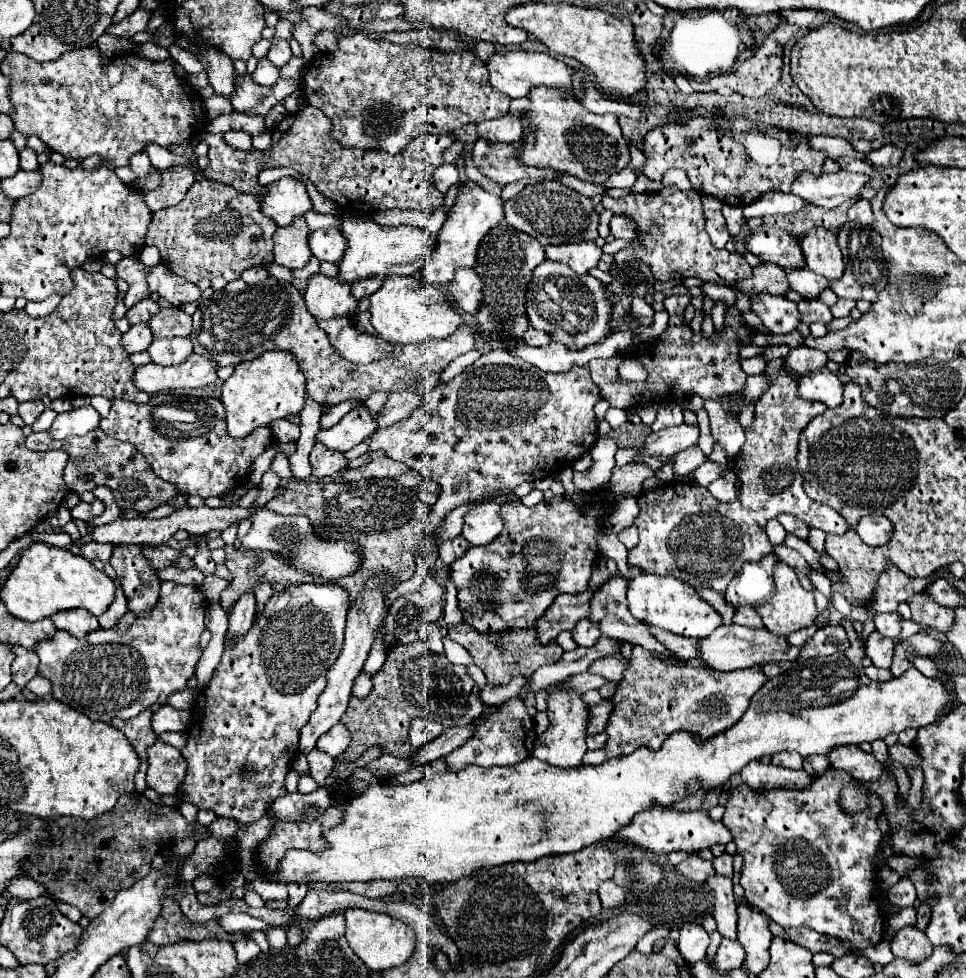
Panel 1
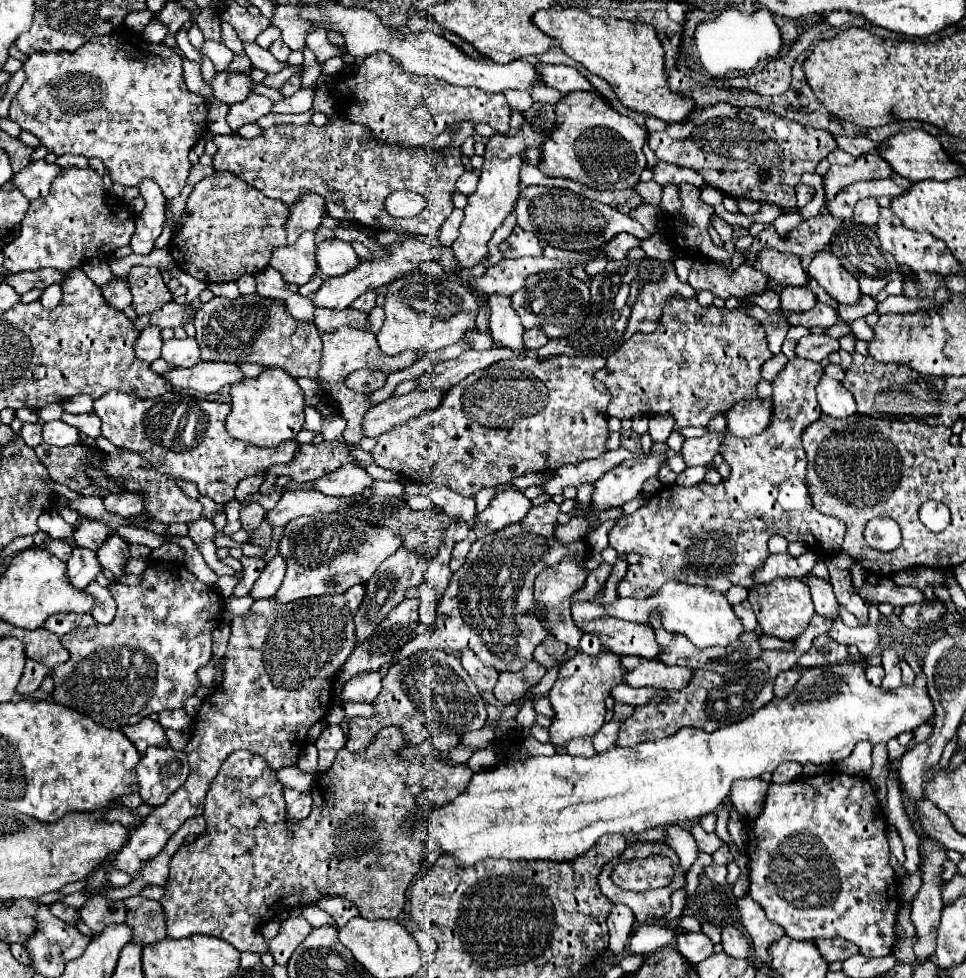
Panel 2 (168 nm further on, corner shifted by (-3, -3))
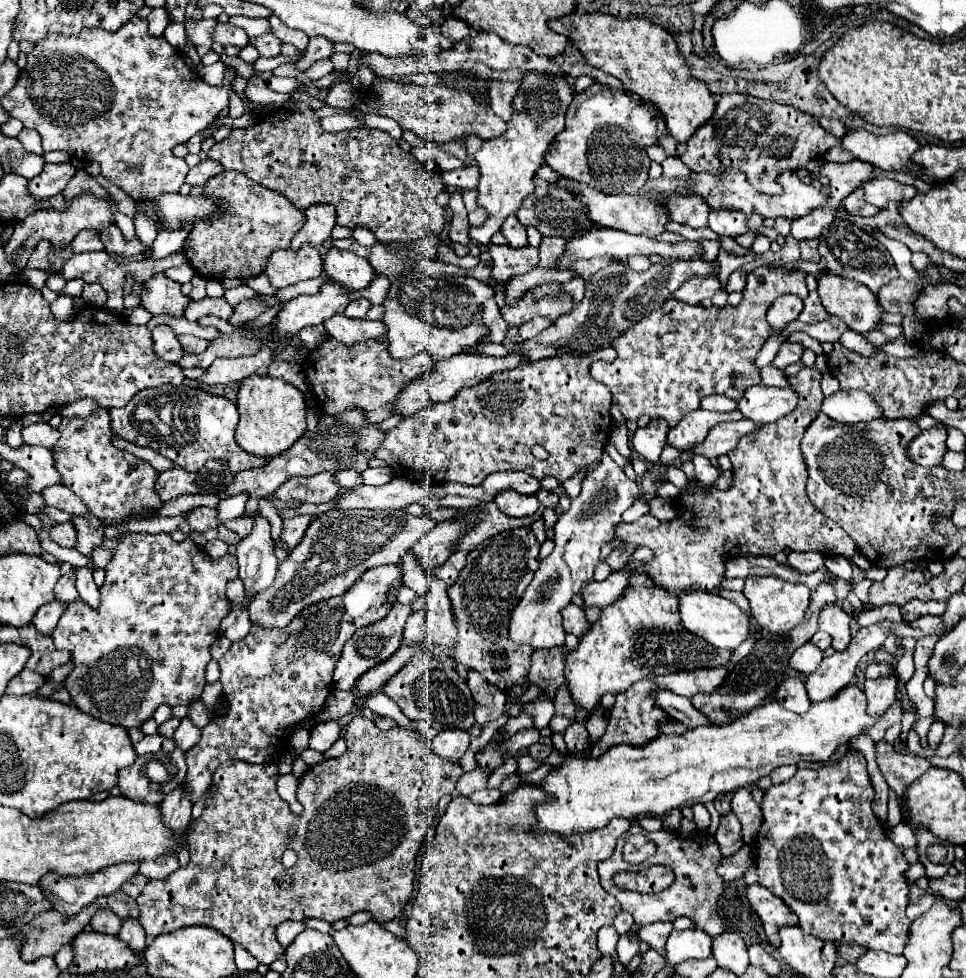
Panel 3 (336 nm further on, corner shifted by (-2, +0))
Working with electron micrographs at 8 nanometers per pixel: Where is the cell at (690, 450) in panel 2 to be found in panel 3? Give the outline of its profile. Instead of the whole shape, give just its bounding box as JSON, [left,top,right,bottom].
[693,419,759,459]

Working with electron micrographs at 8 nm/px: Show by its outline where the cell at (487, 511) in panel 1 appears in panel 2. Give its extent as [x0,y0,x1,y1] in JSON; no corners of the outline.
[472,490,532,538]

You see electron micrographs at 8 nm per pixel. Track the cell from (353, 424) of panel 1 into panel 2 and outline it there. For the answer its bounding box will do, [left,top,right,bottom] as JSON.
[362,390,446,438]

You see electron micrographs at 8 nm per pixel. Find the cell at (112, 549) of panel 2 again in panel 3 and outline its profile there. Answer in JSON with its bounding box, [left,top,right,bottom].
[71,515,105,555]

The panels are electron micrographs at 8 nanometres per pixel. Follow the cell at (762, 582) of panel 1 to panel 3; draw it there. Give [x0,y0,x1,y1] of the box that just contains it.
[789,551,823,573]

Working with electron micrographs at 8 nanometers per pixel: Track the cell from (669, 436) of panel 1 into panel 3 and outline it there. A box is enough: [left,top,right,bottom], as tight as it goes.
[509,453,637,649]

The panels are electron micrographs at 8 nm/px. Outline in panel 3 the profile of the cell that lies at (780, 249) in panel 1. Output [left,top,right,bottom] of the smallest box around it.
[591,267,807,427]

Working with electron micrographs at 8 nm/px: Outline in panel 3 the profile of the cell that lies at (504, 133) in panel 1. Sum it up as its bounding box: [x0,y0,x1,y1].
[487,79,519,121]

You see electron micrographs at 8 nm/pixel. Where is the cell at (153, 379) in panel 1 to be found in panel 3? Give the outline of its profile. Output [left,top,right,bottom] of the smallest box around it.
[199,347,273,385]

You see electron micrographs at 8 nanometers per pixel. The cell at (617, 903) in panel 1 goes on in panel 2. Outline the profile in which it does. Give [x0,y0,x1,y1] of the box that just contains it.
[608,904,634,954]

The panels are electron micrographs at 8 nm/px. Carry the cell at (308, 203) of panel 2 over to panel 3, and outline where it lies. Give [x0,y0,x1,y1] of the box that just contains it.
[291,205,335,249]

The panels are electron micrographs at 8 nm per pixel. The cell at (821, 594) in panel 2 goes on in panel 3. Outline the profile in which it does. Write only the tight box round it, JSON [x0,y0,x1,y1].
[819,605,851,653]

